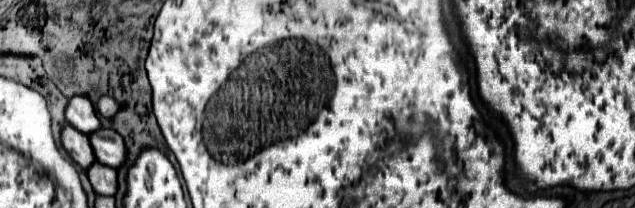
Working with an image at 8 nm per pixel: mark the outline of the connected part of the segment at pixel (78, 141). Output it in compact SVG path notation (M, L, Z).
M64 124L62 132L60 132L60 142L64 146L64 150L70 154L70 158L80 164L82 168L88 168L92 162L96 162L96 156L92 152L92 146L88 142L88 136L78 132L72 124Z

